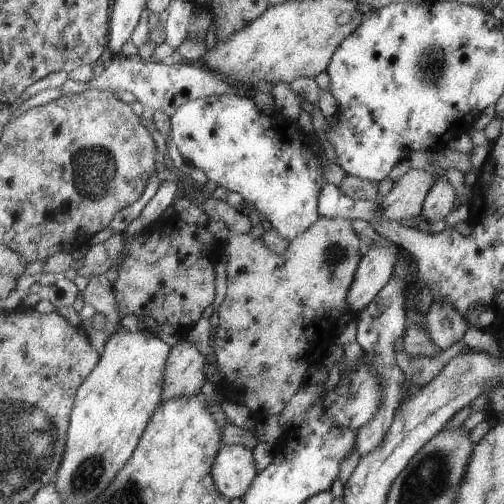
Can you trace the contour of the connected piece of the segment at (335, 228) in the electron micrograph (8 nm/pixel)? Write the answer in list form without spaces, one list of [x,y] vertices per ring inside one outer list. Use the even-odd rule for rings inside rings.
[[[319,217],[304,234],[289,242],[282,254],[274,254],[261,239],[248,233],[232,233],[224,246],[227,264],[227,291],[220,306],[213,353],[223,378],[244,388],[246,406],[258,408],[264,417],[278,415],[285,404],[300,390],[308,368],[323,361],[335,350],[333,336],[342,316],[348,313],[346,295],[355,280],[360,262],[361,240],[350,219]]]

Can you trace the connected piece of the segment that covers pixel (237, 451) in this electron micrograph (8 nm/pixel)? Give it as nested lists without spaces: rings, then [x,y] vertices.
[[[222,444],[211,470],[215,487],[228,500],[241,499],[257,475],[255,465],[252,449]]]

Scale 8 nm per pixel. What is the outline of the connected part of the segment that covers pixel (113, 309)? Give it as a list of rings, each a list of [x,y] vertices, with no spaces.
[[[105,275],[91,278],[81,293],[85,305],[91,304],[94,306],[94,310],[104,314],[113,334],[121,329],[120,320],[122,316],[119,314],[115,289],[114,286],[110,285]]]

